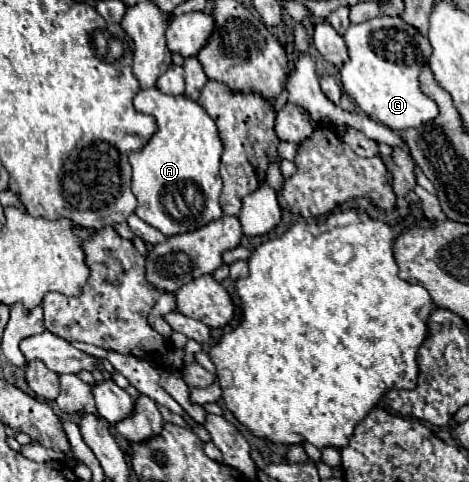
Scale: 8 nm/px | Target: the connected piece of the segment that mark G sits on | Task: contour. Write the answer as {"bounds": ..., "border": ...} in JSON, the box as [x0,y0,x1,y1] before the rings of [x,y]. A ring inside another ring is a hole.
{"bounds":[341,16,437,132],"border":[[[381,16],[361,24],[351,24],[343,38],[351,56],[351,60],[341,68],[343,88],[359,110],[395,132],[405,132],[407,128],[417,128],[437,118],[437,104],[423,94],[419,84],[421,66],[431,58],[427,36],[399,16]],[[415,54],[419,54],[419,62]]]}

